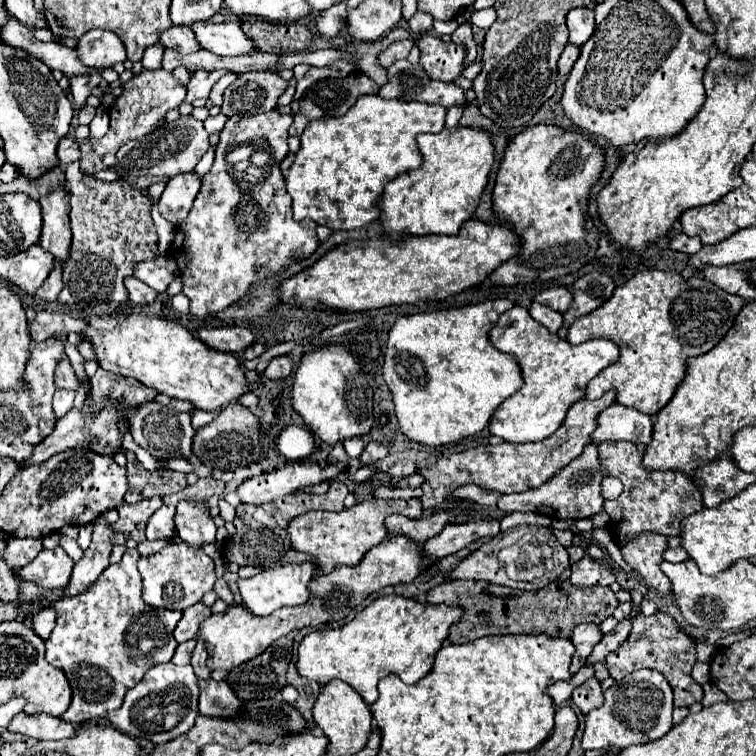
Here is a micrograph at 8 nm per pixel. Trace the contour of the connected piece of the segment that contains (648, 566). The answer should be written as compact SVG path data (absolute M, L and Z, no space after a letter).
M645 532L637 536L635 540L627 542L627 546L621 548L623 560L637 572L641 578L655 588L661 594L671 594L671 582L669 578L659 570L659 564L663 562L663 554L669 548L667 538L659 536L655 532Z

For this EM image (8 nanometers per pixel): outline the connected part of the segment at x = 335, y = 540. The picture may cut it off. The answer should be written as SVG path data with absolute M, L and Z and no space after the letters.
M369 498L365 502L355 504L349 510L341 512L307 512L291 520L287 532L291 538L291 544L295 550L301 550L305 554L315 556L317 568L323 572L331 572L339 564L355 566L359 560L377 544L381 544L387 538L385 518L389 514L407 514L411 518L421 516L421 500L409 498L409 500L381 500L381 498Z

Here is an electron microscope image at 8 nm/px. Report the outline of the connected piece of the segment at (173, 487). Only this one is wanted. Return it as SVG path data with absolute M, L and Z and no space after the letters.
M127 452L127 478L129 478L129 490L125 494L127 504L137 504L151 496L167 496L187 486L187 478L183 472L173 470L149 472L141 466L133 452Z

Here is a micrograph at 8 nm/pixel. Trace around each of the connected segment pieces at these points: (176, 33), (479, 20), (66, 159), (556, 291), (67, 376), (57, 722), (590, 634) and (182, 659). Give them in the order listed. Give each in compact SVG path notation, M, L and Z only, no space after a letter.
M171 26L167 32L161 34L159 44L163 44L165 48L173 48L177 52L199 52L203 48L199 48L199 42L195 40L195 34L191 32L189 26Z
M485 8L485 10L473 12L473 16L471 16L471 24L477 26L477 28L487 30L487 28L491 28L491 24L495 22L495 18L497 18L495 10L493 10L493 8Z
M65 136L65 138L59 142L59 146L57 146L57 156L59 156L59 162L65 164L65 166L67 166L69 162L79 160L81 152L79 152L79 144L77 144L77 140Z
M561 286L561 288L549 288L549 290L543 290L535 296L535 302L539 304L545 304L557 312L567 312L567 306L571 306L571 292Z
M65 356L57 366L55 384L57 384L57 388L67 388L67 386L77 386L79 388L79 380L77 380L77 376L75 376L75 372L73 372L73 368L71 368L71 364Z
M25 712L15 716L7 730L25 734L35 740L61 740L75 736L75 728L61 718L47 714L25 714Z
M579 624L575 630L573 630L573 636L571 636L571 642L575 646L575 654L573 654L573 662L571 662L571 672L575 674L587 660L587 656L591 654L593 646L603 638L599 626L595 624Z
M191 638L191 640L187 640L187 642L181 642L181 644L177 646L177 650L175 650L175 656L171 658L171 662L173 662L173 664L179 664L179 666L183 666L183 664L189 664L195 644L197 644L197 640L195 640L195 638Z

